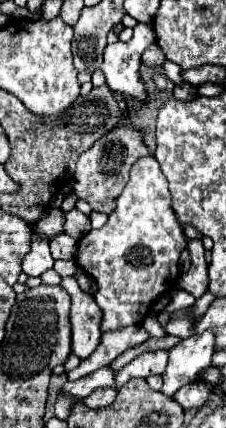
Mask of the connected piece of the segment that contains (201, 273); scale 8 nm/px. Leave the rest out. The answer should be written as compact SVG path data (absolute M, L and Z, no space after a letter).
M190 240L188 242L188 250L190 250L192 266L178 280L178 288L190 292L194 298L200 298L206 292L206 282L208 282L208 264L204 260L202 240Z

